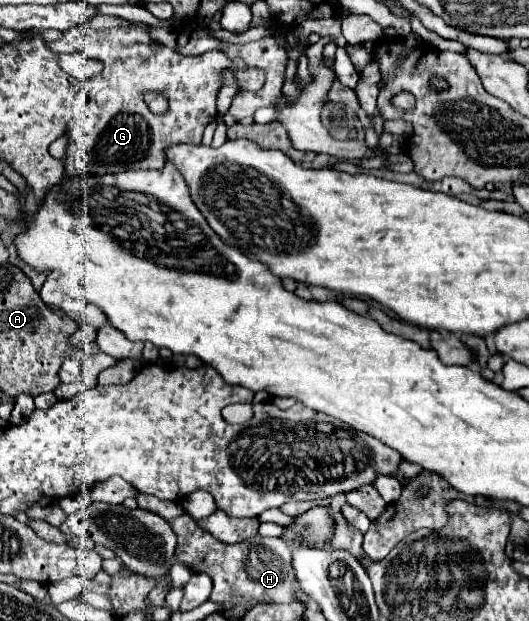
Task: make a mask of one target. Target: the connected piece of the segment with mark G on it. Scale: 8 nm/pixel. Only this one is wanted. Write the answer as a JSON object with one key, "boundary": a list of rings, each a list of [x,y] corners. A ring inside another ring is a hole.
{"boundary":[[[137,24],[133,28],[111,28],[111,30],[95,30],[91,26],[75,26],[61,34],[59,40],[47,42],[51,52],[75,52],[81,50],[87,56],[99,60],[103,64],[103,72],[91,80],[89,90],[89,106],[83,112],[83,116],[77,116],[71,120],[67,128],[69,146],[65,152],[65,174],[67,176],[81,176],[81,174],[117,174],[125,170],[139,170],[139,168],[163,168],[165,164],[165,150],[173,144],[201,144],[203,130],[209,122],[215,120],[215,100],[223,86],[224,70],[231,70],[235,76],[235,82],[241,90],[259,90],[265,82],[265,72],[255,70],[255,66],[247,66],[240,69],[231,59],[219,51],[209,51],[195,57],[169,56],[169,50],[165,46],[159,46],[155,52],[151,48],[151,38],[147,34],[147,28],[143,24]],[[145,92],[159,92],[165,94],[169,102],[169,110],[163,116],[155,116],[149,106],[145,104],[143,94]]]}

